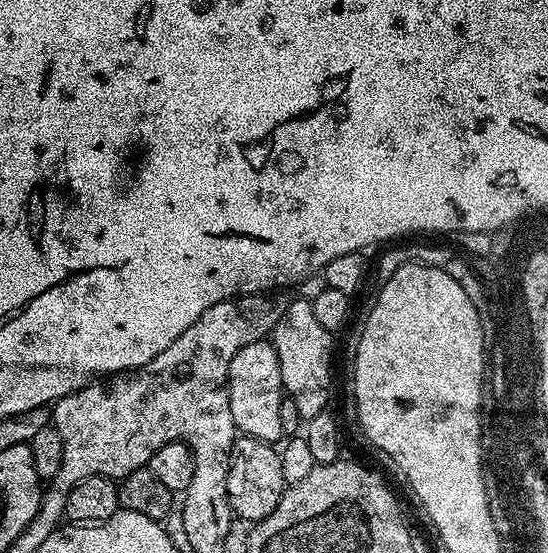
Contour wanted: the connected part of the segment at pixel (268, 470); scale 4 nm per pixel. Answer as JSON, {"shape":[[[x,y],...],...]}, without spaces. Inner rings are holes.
{"shape":[[[239,435],[232,446],[228,466],[228,502],[237,519],[257,522],[268,518],[286,493],[288,485],[280,470],[280,452],[273,444],[265,444],[251,436]]]}

